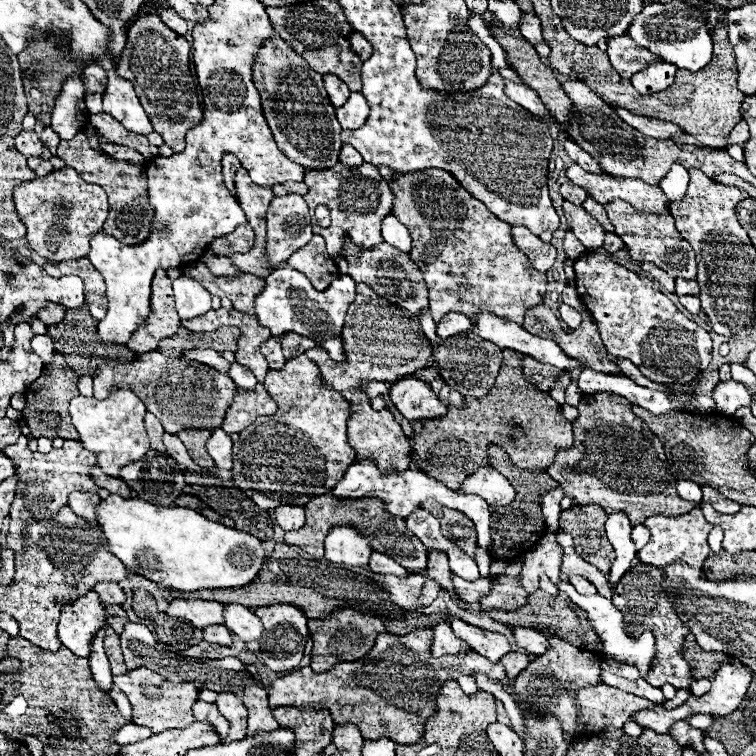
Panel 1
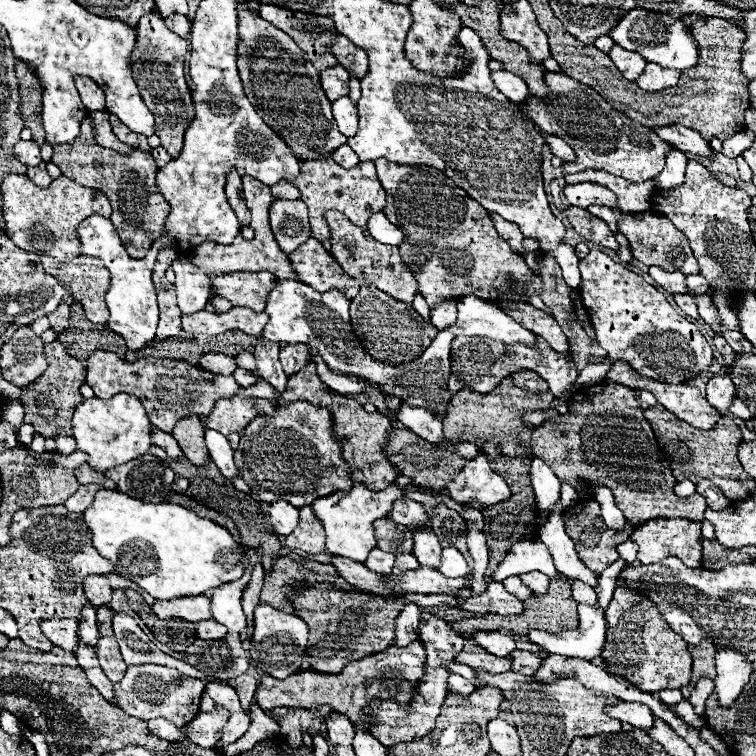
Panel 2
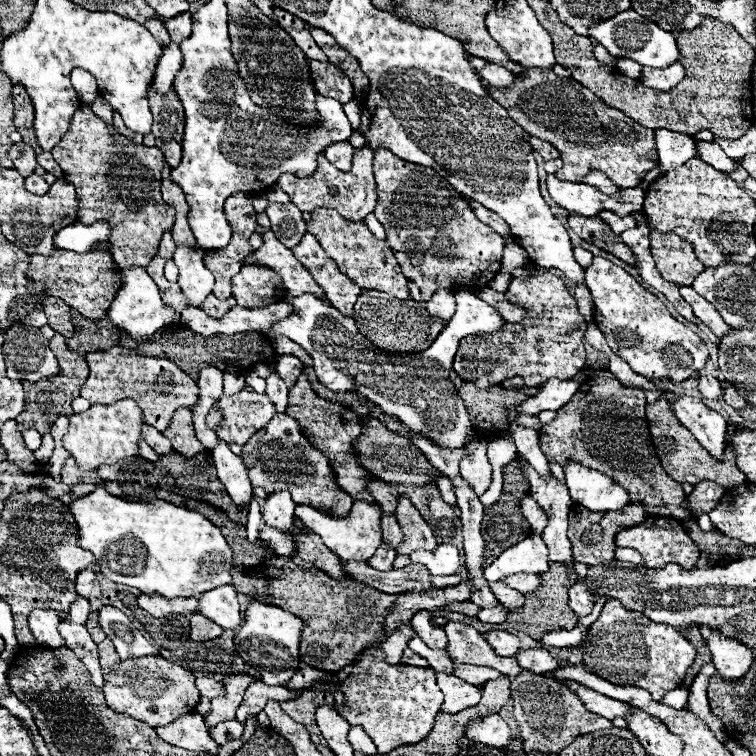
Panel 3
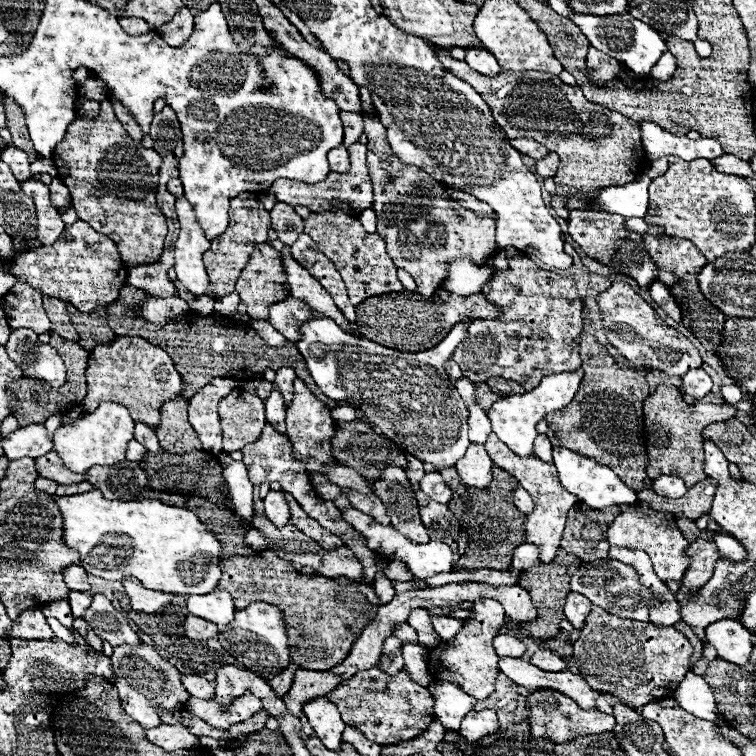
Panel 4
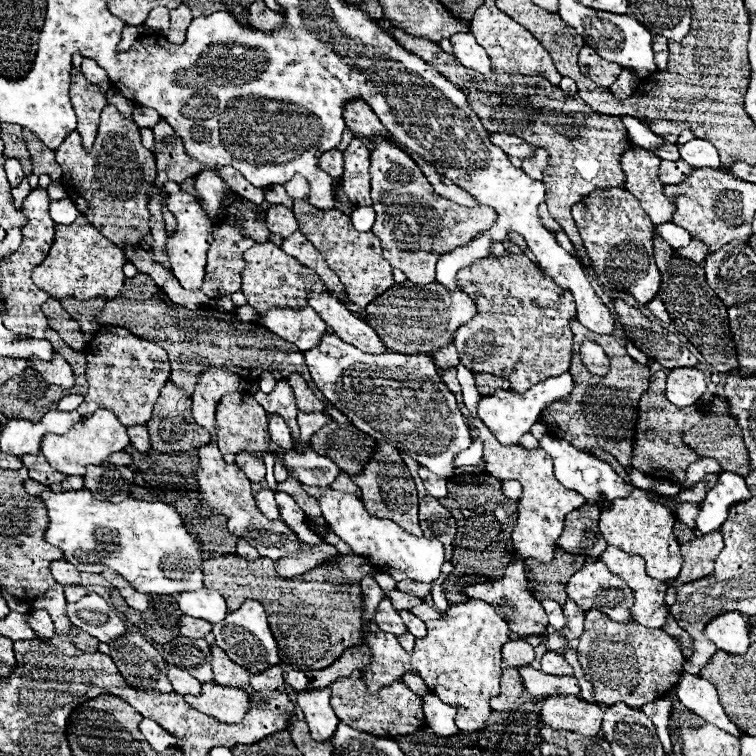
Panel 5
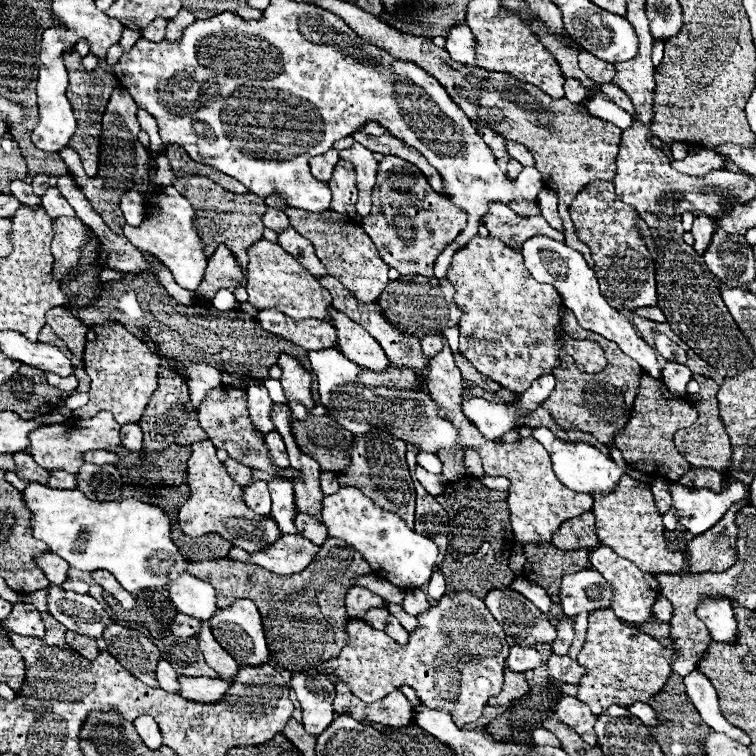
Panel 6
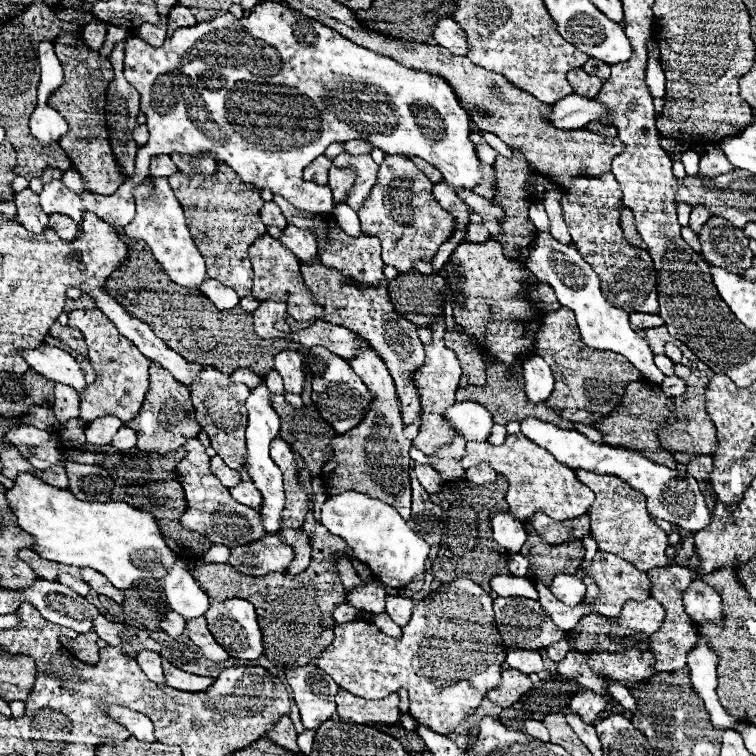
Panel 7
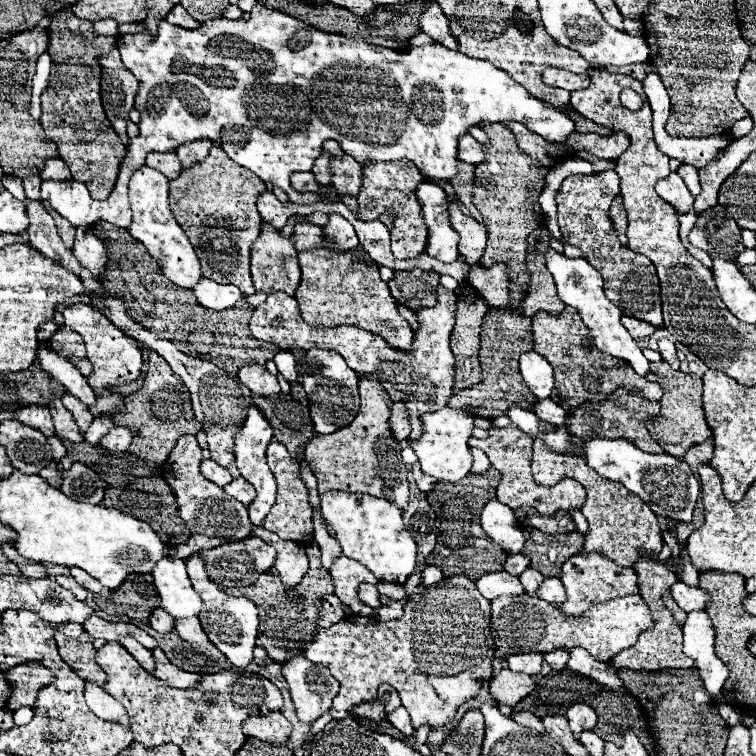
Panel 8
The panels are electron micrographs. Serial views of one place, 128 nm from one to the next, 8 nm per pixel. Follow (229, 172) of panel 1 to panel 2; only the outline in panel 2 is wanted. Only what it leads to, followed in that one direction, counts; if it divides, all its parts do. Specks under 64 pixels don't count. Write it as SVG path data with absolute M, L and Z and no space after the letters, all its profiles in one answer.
M232 170L228 174L228 180L226 180L226 196L228 196L228 202L230 202L232 210L236 212L238 220L240 220L240 226L248 226L250 224L250 212L248 212L246 202L244 202L240 174L236 170Z

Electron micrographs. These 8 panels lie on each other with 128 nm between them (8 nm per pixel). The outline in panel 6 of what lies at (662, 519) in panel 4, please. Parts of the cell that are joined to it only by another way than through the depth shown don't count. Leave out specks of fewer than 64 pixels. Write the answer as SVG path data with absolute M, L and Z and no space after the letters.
M622 476L616 492L608 496L598 496L594 502L596 514L596 534L604 546L610 546L618 556L634 562L642 572L648 574L676 574L684 568L684 554L672 552L668 548L668 540L664 536L662 516L654 504L654 496L650 488L640 486L640 482L632 480L630 476Z

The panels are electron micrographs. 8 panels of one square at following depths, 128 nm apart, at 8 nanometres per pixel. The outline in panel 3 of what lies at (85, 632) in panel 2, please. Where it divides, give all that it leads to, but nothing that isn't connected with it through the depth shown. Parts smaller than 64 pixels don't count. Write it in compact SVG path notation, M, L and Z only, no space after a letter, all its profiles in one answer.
M78 598L72 602L72 608L70 608L70 620L72 622L84 626L88 620L88 614L90 614L90 602L86 598Z

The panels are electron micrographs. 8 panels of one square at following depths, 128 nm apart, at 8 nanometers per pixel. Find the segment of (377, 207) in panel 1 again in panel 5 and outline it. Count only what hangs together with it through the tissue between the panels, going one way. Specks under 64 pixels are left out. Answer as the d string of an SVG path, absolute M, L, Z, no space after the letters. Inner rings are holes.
M356 138L344 150L344 176L340 190L354 206L372 206L370 198L370 150ZM294 176L290 182L284 184L284 190L290 200L306 200L308 198L308 188L306 180L302 176Z

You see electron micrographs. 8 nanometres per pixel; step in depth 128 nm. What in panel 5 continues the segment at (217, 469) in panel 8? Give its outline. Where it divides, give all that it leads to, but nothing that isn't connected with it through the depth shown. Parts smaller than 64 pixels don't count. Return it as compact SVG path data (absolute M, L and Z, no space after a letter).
M240 452L236 454L236 466L240 466L244 470L244 474L248 476L250 482L262 482L266 476L266 464L262 458L258 458L252 452Z

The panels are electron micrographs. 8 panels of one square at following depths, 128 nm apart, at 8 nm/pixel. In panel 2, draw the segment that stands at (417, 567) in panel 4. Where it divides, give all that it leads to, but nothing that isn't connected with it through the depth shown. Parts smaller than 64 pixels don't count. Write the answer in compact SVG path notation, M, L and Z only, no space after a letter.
M446 546L442 550L442 566L440 566L440 572L444 572L444 576L464 578L464 576L468 576L470 568L468 568L466 558L454 546Z

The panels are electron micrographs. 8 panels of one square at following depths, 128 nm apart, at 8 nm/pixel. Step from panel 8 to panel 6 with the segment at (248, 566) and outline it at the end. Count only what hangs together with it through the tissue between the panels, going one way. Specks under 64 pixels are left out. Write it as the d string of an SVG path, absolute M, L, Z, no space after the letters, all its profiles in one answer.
M284 534L276 544L272 544L272 548L268 548L268 552L252 554L250 562L280 576L292 576L302 572L318 554L318 550L320 546L302 536Z

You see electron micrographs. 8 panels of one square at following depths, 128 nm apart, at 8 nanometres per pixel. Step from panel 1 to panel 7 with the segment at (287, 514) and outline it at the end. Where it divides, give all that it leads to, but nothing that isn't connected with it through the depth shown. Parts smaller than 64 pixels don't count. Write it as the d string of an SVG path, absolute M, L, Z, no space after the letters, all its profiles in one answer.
M240 482L238 486L230 488L230 492L232 492L232 496L234 496L240 504L244 504L244 506L248 506L248 508L260 510L262 504L264 504L262 492L260 492L252 482Z

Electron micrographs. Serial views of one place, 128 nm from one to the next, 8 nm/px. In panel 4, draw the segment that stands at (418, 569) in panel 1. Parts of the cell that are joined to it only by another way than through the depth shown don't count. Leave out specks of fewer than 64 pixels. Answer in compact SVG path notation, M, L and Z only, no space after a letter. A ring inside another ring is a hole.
M350 490L350 502L354 508L366 512L368 516L372 516L374 520L380 520L380 524L390 524L390 516L386 512L386 506L382 504L382 500L374 494L360 494L356 490ZM252 528L252 530L248 530L246 532L246 538L244 538L244 544L246 546L250 546L250 548L254 548L254 550L264 550L264 534L260 532L260 530L256 530L256 528Z

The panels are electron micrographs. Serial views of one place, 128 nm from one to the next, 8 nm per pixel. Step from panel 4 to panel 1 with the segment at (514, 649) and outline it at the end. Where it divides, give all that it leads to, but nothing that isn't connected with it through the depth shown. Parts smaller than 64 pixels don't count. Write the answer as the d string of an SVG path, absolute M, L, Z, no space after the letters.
M450 614L450 626L452 626L452 632L460 640L468 642L474 652L486 656L492 662L500 662L500 658L510 652L510 644L506 640L506 636L502 636L498 632L470 626L470 624L462 622L460 618L456 618L454 614Z

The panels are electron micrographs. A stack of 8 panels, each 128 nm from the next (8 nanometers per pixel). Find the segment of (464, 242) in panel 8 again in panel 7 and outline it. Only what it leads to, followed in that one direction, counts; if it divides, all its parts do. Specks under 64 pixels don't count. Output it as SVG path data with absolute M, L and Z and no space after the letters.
M470 224L466 230L466 240L488 240L488 230L482 224Z

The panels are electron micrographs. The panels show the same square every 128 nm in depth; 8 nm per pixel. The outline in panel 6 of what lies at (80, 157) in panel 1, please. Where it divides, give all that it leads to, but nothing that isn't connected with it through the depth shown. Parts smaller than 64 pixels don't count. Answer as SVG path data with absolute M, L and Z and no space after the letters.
M116 88L110 96L110 102L106 106L104 118L102 118L102 138L100 138L100 162L98 162L98 172L96 176L88 176L84 170L80 170L80 156L66 146L60 156L64 160L64 164L68 166L68 172L72 176L72 180L76 182L76 186L84 192L86 200L92 204L92 208L102 216L102 220L106 222L106 226L114 232L114 234L122 234L122 228L126 224L124 214L120 210L120 198L132 190L134 186L140 186L144 182L144 178L148 176L148 160L150 160L150 152L138 142L138 132L140 132L140 124L136 120L136 102L132 100L132 96L128 96L128 92L124 92L124 88Z

